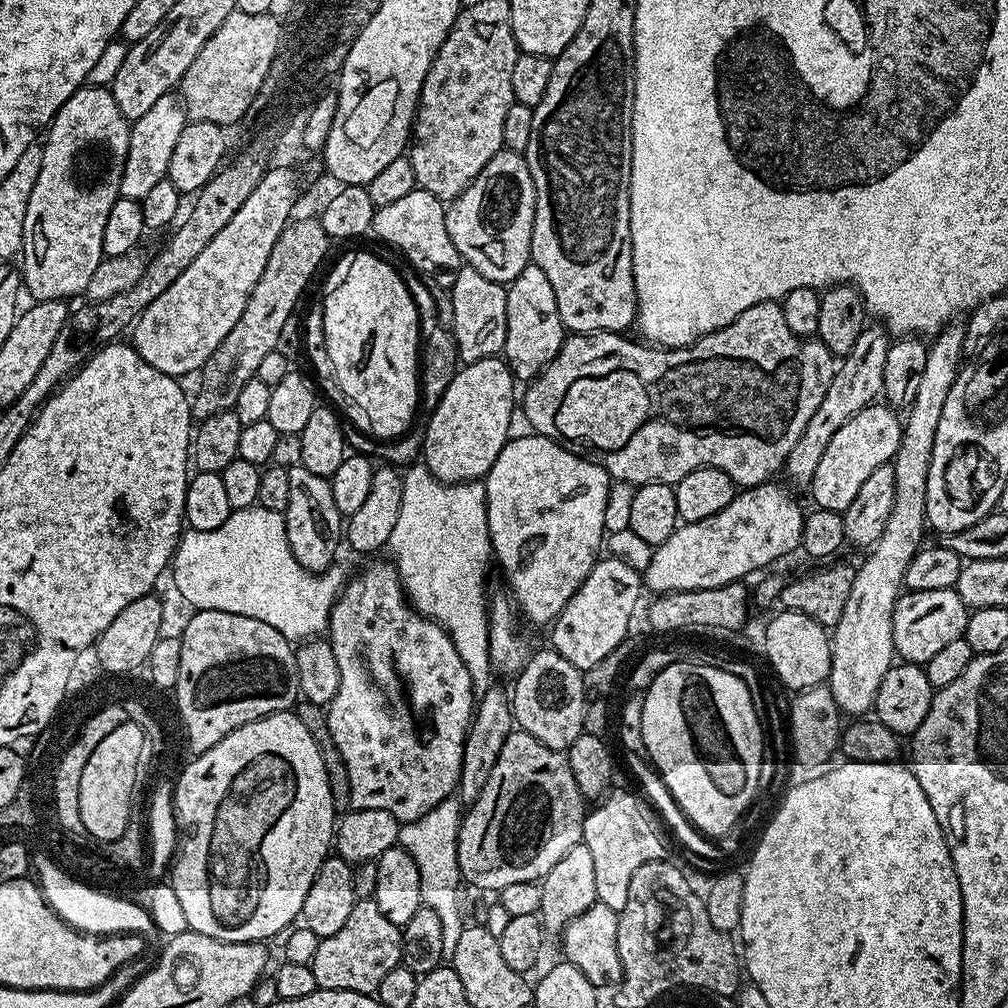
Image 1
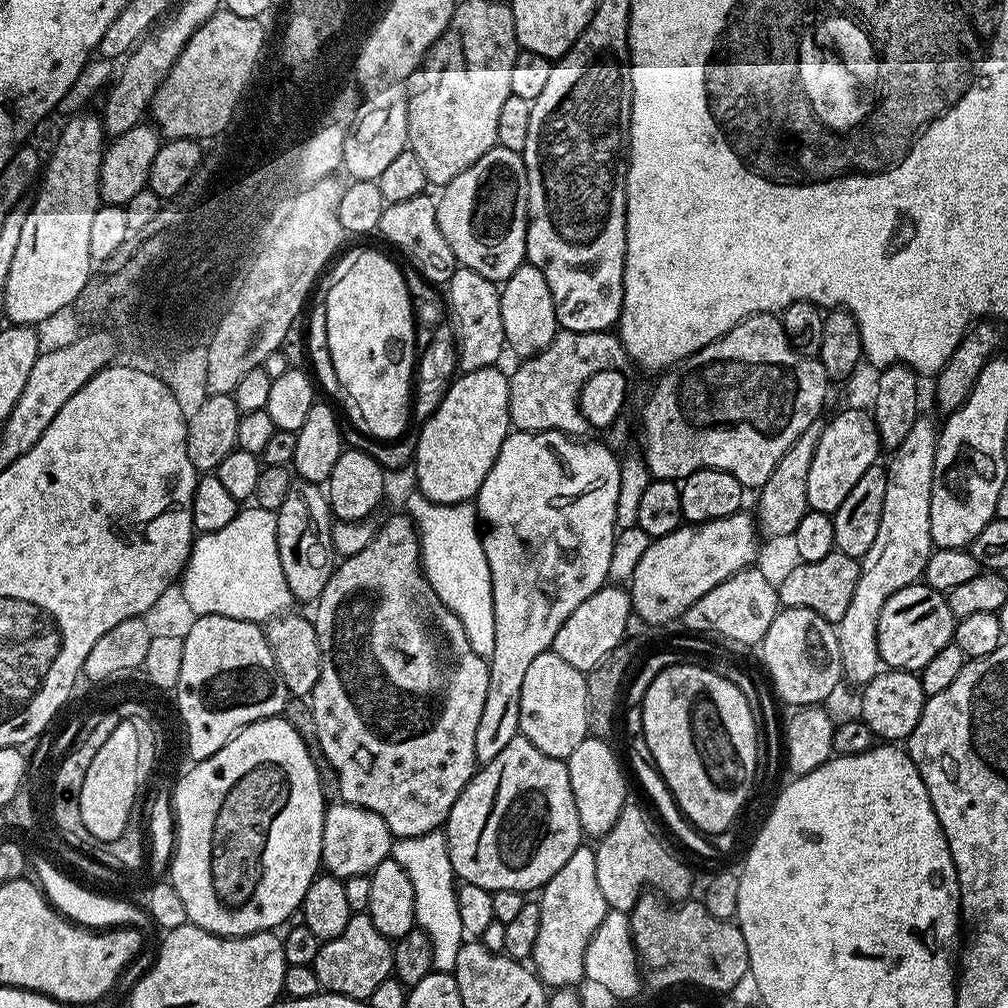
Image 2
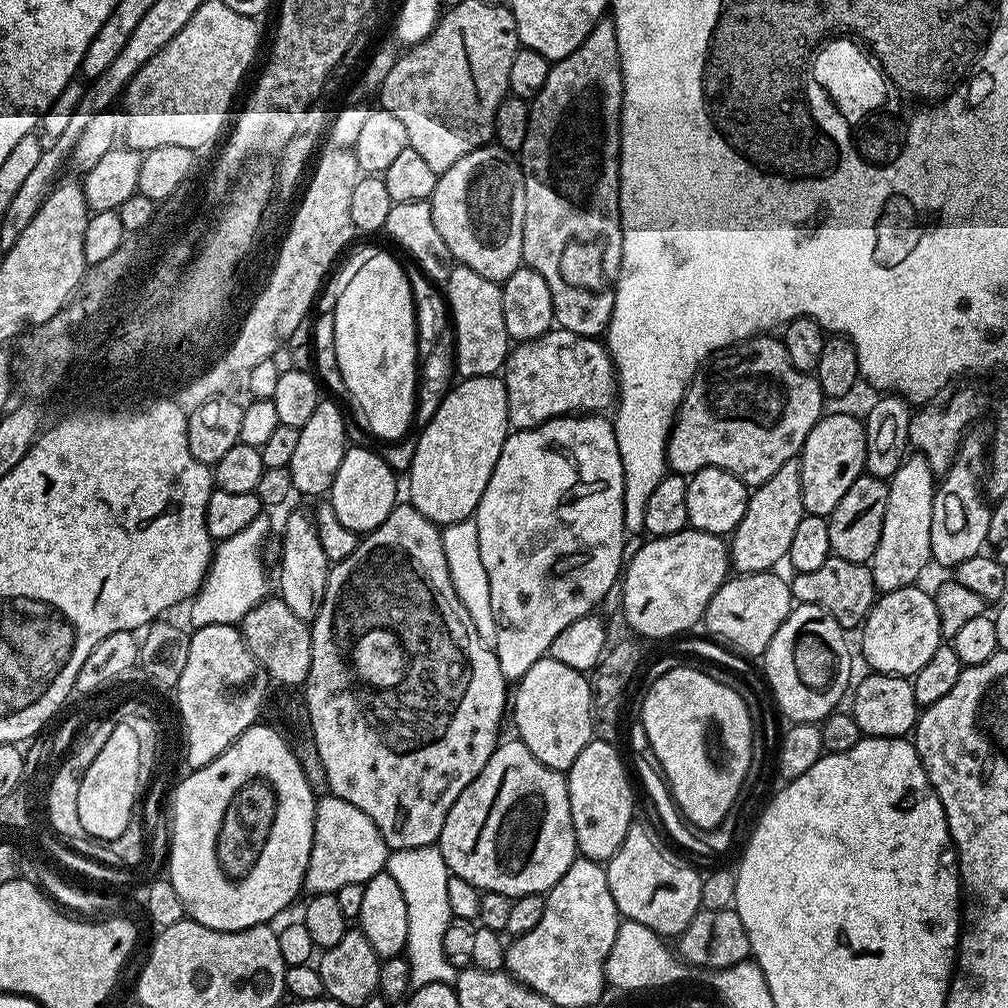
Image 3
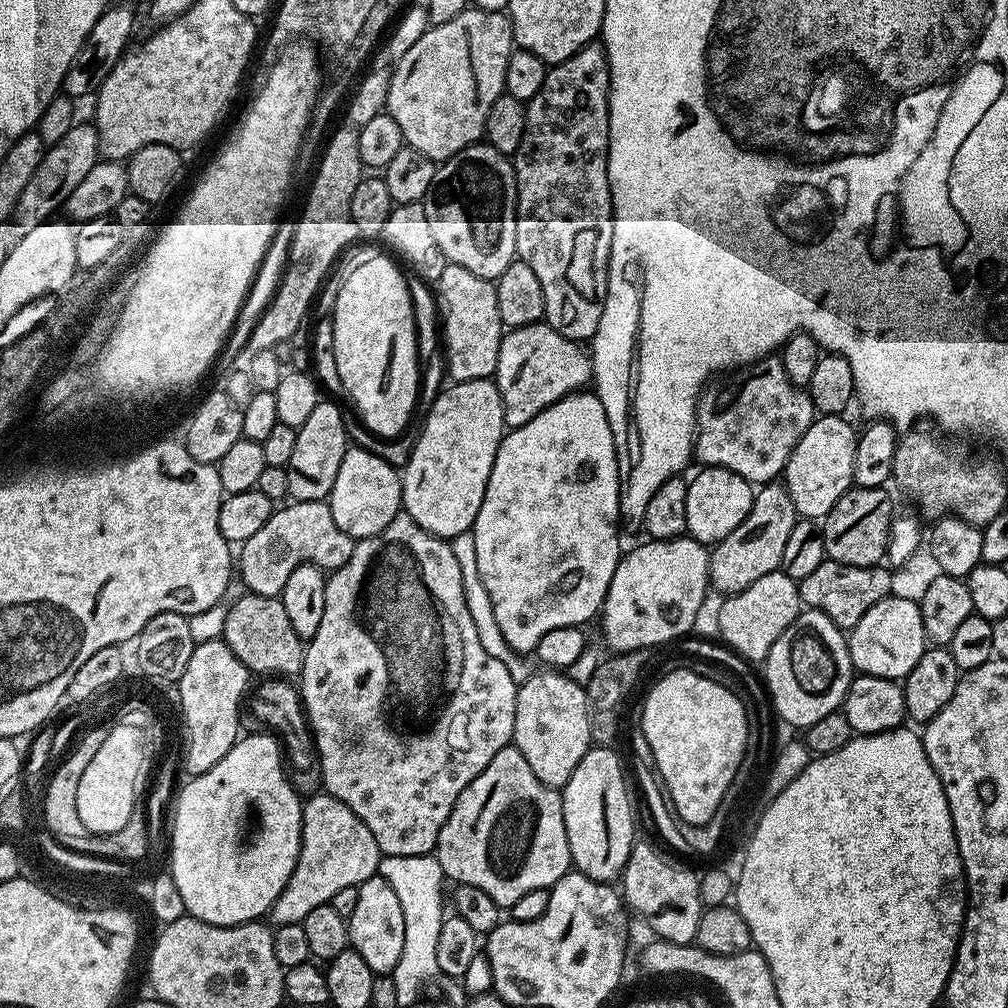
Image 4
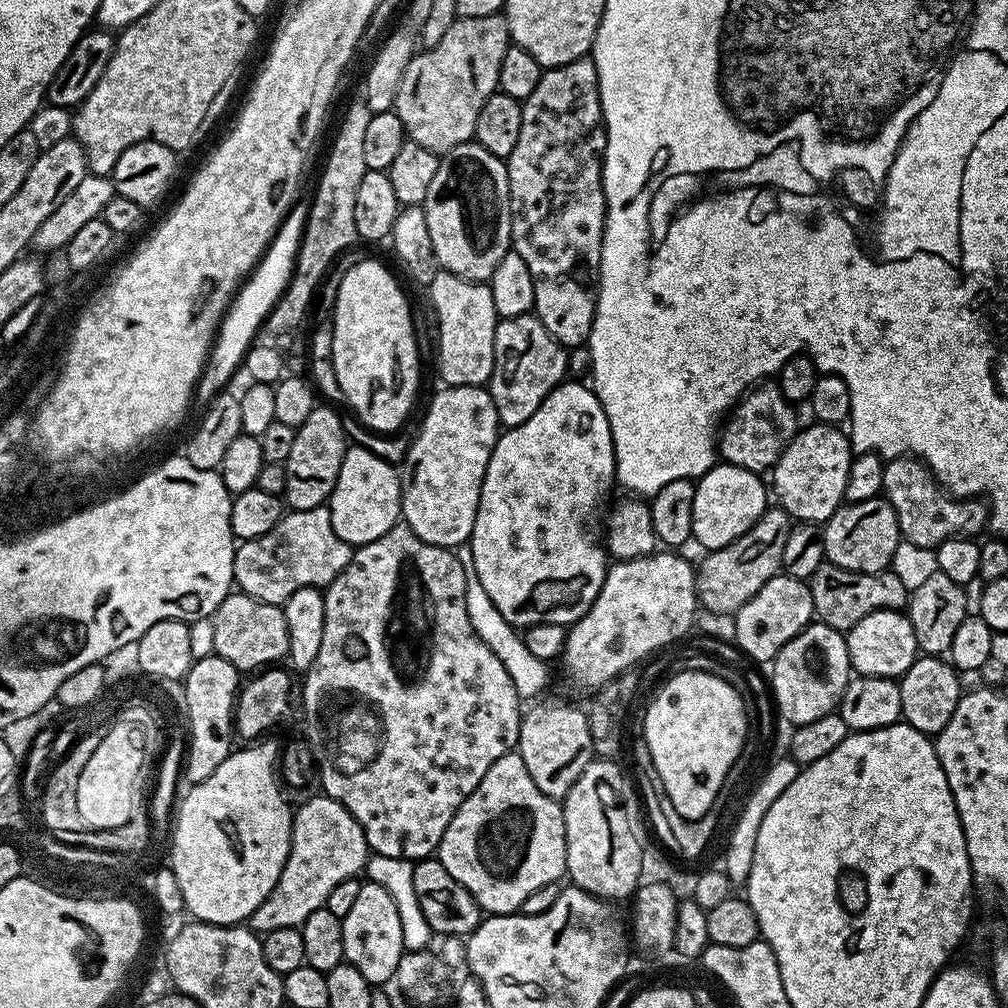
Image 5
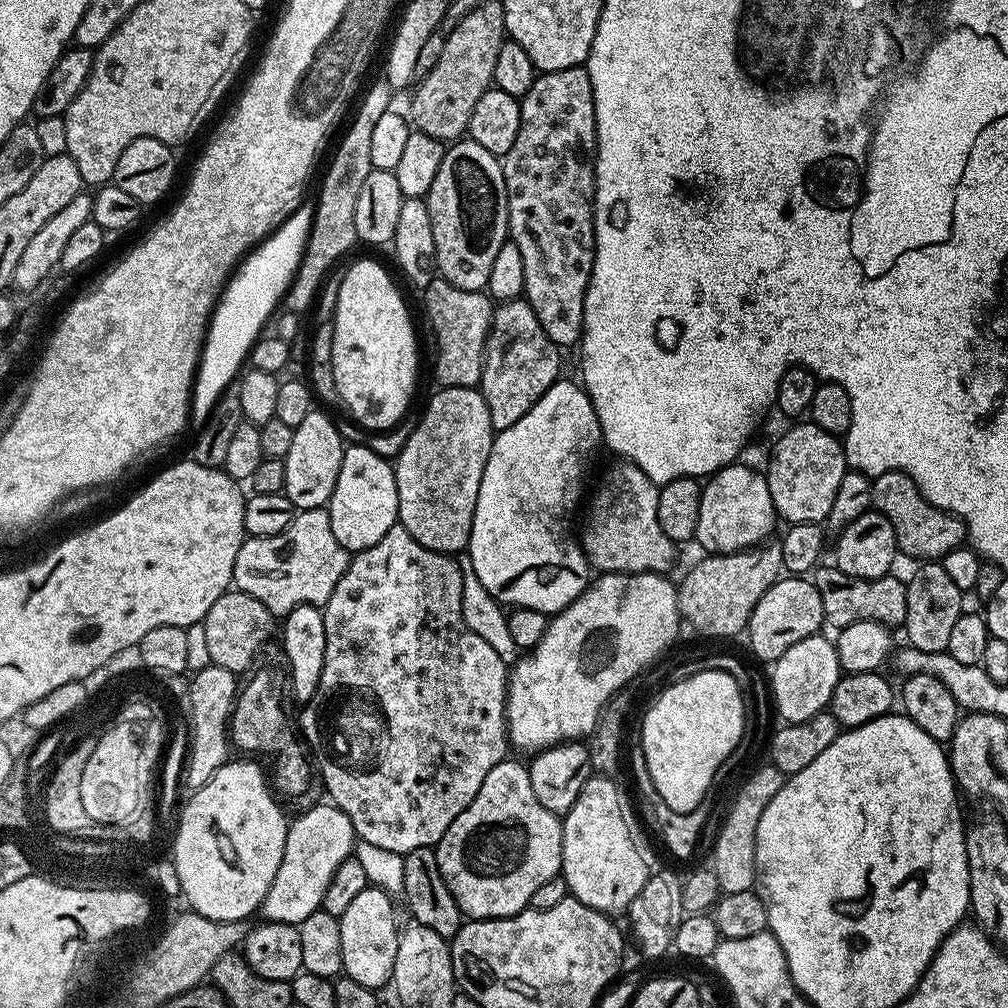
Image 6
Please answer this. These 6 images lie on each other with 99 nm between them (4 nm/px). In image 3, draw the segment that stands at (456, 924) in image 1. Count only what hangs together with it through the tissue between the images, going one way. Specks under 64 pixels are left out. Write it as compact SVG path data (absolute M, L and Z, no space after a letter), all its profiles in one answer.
M439 847L398 848L389 851L386 870L398 887L402 889L402 898L406 898L407 946L405 955L411 966L411 984L413 989L432 984L456 983L458 971L448 962L442 941L446 928L454 917L452 896L448 893L450 873L442 858Z

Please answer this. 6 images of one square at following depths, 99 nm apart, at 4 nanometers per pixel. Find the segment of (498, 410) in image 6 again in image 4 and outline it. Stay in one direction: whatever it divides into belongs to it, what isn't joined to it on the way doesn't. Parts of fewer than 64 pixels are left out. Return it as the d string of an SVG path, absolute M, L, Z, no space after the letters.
M547 322L505 331L498 346L494 379L502 398L504 422L509 429L530 422L534 414L542 414L546 406L571 392L581 391L587 385L584 383L592 380L592 357L580 348L583 347L577 341L562 338L562 334L558 334L558 330L551 328Z

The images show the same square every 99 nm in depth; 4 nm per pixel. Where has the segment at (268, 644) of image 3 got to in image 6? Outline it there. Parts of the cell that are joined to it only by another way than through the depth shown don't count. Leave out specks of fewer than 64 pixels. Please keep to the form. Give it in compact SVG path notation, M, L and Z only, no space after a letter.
M239 590L224 592L218 598L218 602L210 606L202 621L206 647L212 663L222 666L222 670L230 670L237 674L247 673L257 663L256 655L263 650L264 643L271 638L272 623L274 623L272 612L266 610L266 606L258 602L258 598L250 598L250 594Z

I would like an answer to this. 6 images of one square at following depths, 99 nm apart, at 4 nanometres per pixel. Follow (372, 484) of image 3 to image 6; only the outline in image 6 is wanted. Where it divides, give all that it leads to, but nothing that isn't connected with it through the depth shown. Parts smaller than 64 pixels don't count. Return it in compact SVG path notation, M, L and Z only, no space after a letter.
M349 443L344 450L342 470L338 470L334 494L326 507L330 530L334 530L334 538L347 552L355 554L374 546L398 524L398 486L393 465L389 461L387 464L374 449Z

